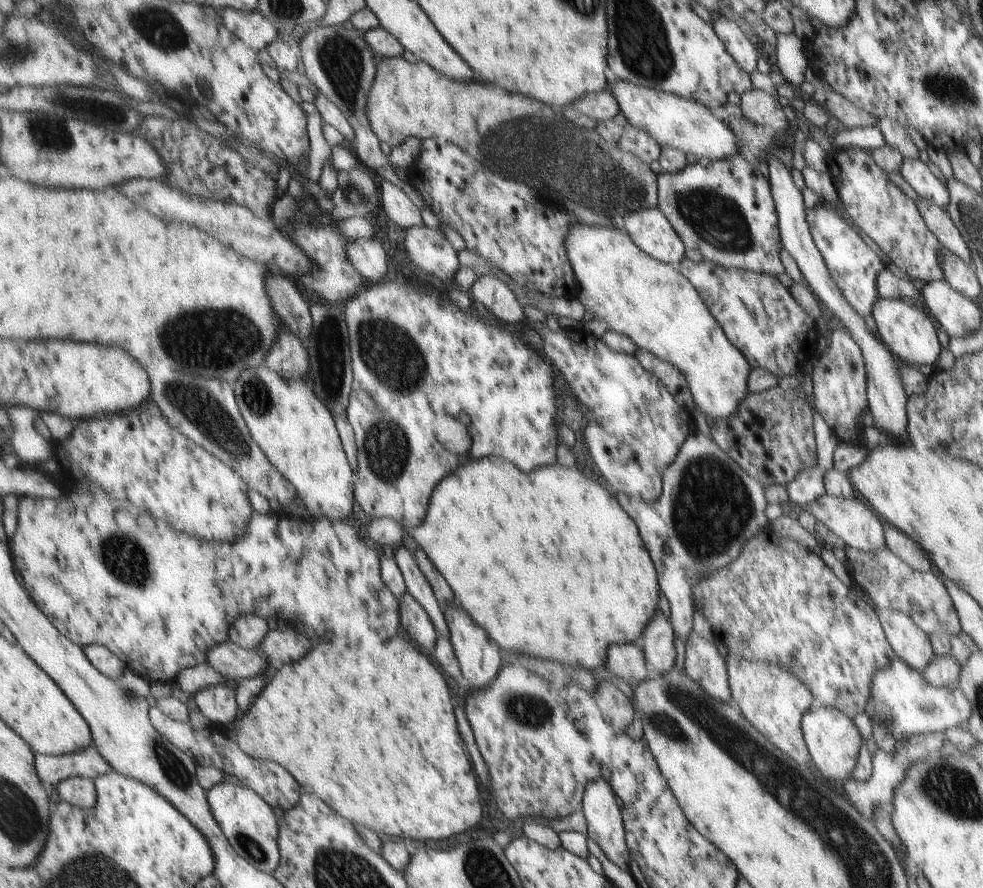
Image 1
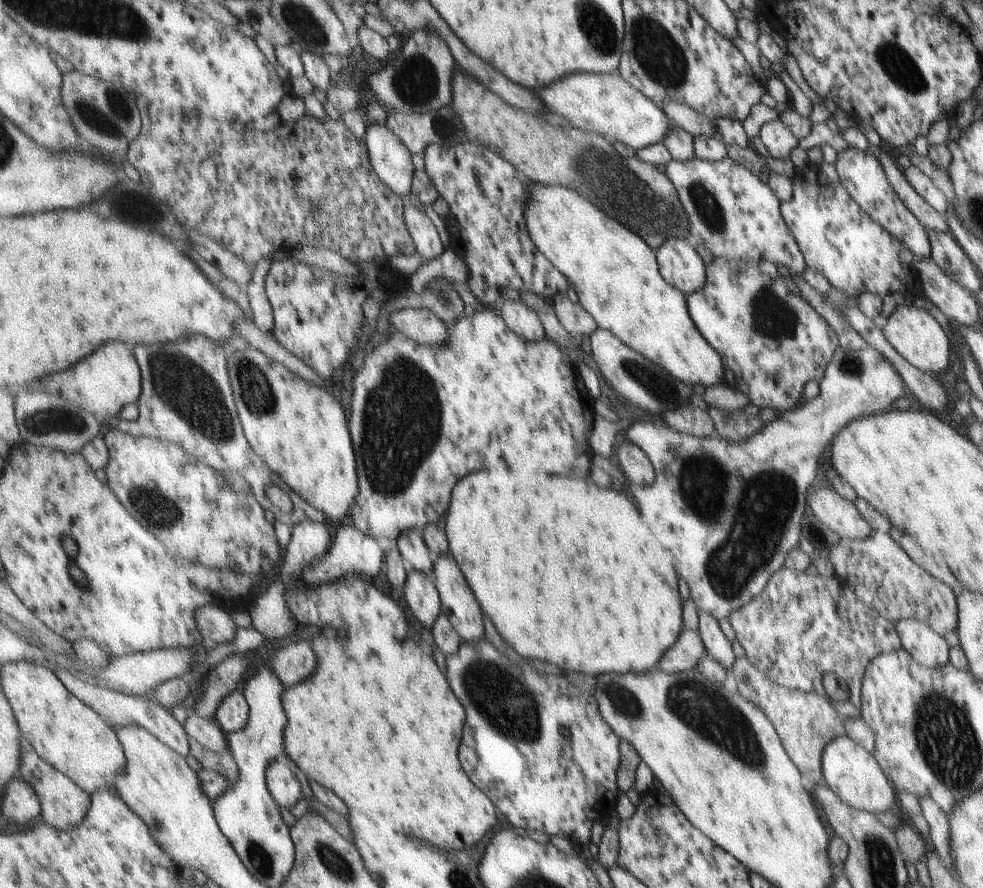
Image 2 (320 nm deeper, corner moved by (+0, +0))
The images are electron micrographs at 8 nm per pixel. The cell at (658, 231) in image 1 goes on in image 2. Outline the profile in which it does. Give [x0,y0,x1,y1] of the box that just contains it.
[656,238,706,296]

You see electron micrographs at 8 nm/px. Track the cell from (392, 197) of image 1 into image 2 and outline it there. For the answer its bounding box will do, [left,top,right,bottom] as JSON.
[365,124,416,203]

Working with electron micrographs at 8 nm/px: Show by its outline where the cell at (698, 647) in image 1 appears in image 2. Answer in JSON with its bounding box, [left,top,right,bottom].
[698,612,734,670]

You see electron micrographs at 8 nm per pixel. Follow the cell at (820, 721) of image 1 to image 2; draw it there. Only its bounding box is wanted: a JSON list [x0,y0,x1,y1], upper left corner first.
[821,736,895,813]

